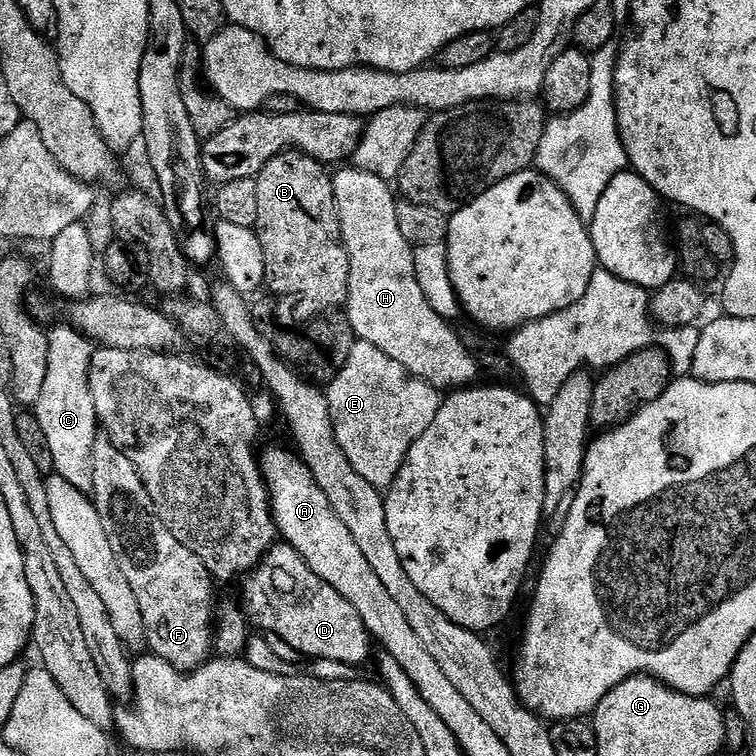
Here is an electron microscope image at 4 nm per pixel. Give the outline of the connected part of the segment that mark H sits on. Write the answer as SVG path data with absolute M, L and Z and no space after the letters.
M347 166L348 168L344 168L341 170L340 173L335 173L335 175L332 176L332 193L334 194L334 198L336 199L336 209L338 210L338 218L340 219L340 232L342 235L344 235L344 248L348 252L348 265L350 266L350 282L348 283L348 299L346 301L346 315L348 318L348 321L350 322L350 326L352 327L353 333L359 339L365 340L366 342L370 342L370 346L378 346L378 350L382 350L382 354L386 354L390 358L394 358L394 362L398 362L401 364L406 371L411 374L411 376L417 376L420 380L425 380L427 384L432 385L433 388L437 390L459 390L461 388L467 388L469 386L475 385L477 383L476 380L476 375L481 375L482 369L479 364L476 363L476 358L475 355L470 351L470 348L467 348L466 345L463 344L462 341L459 340L458 337L456 337L456 332L451 323L449 321L444 320L442 317L439 316L439 314L434 311L434 309L430 306L430 302L426 302L426 294L422 294L422 286L418 286L418 278L416 277L416 271L414 270L414 260L413 260L413 255L414 255L414 249L412 245L408 244L406 242L406 238L402 238L402 230L398 230L398 214L396 213L396 205L398 203L397 197L394 195L392 197L392 192L390 189L390 184L389 181L383 180L382 178L378 178L374 174L370 174L369 172L363 172L362 169L357 168L355 166Z

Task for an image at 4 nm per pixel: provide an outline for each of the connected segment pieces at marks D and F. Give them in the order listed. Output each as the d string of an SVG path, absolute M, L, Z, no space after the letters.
M277 542L268 549L260 564L243 577L244 604L242 611L249 625L268 636L282 638L301 657L312 660L333 660L359 666L372 647L358 610L334 590L290 545Z
M98 438L94 442L92 470L90 499L98 512L106 542L110 542L110 550L114 550L118 570L126 574L126 582L130 582L130 590L134 590L134 598L144 623L144 638L151 655L162 657L170 662L170 666L185 674L199 668L209 659L214 648L214 577L206 570L198 554L186 550L186 546L182 546L182 542L178 542L178 538L174 538L174 534L162 526L134 462L130 462L130 458L126 458L126 454L122 454L122 450L115 448L107 438Z

